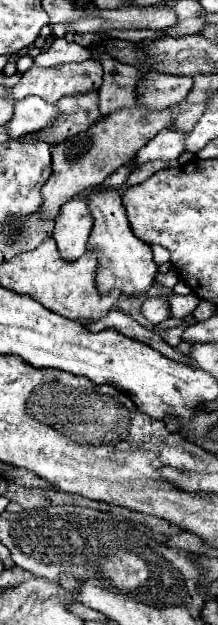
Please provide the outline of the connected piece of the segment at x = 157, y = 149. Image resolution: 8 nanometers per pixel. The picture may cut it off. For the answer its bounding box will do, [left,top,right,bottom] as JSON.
[134,128,188,166]

